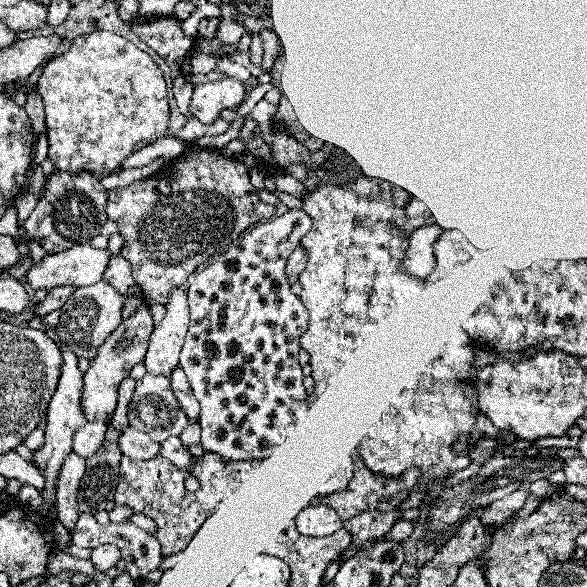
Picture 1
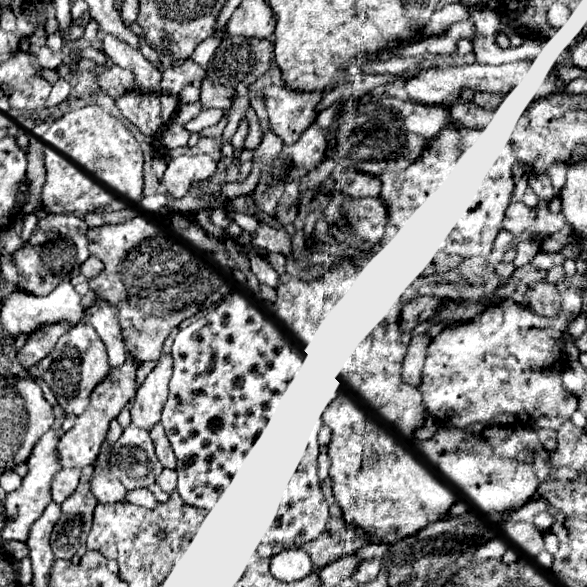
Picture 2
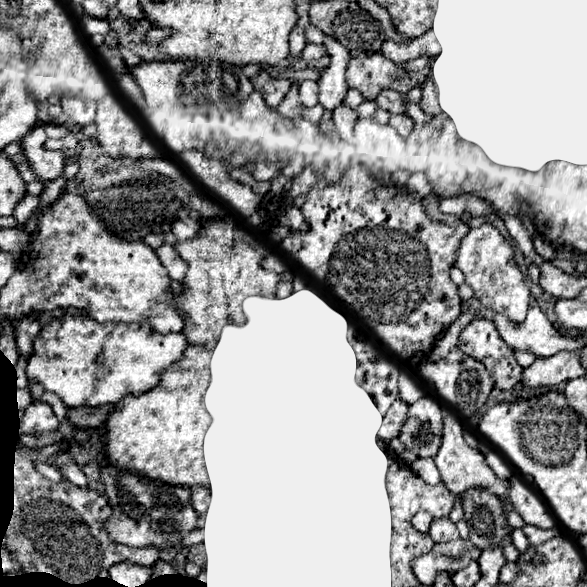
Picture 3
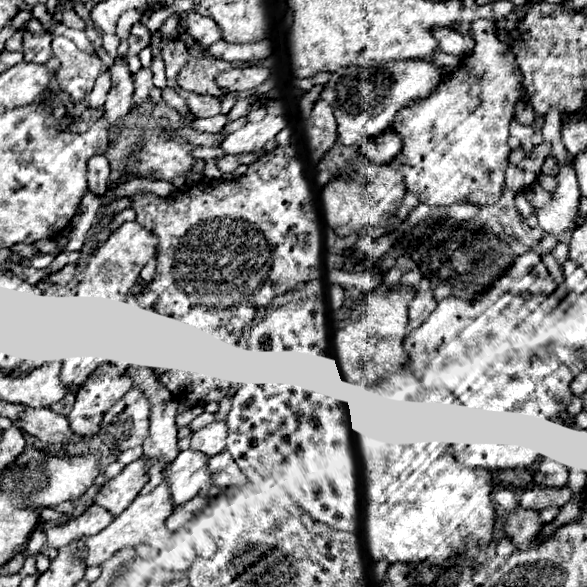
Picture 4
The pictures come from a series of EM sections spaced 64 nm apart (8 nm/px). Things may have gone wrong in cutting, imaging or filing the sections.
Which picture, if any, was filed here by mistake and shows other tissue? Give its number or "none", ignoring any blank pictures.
none

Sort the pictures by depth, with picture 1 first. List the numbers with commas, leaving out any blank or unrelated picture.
1, 2, 3, 4

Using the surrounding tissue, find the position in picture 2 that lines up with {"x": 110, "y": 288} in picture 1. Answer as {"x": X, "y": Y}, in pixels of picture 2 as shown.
{"x": 95, "y": 331}

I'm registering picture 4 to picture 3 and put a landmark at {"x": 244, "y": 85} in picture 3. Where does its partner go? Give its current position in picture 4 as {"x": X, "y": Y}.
{"x": 332, "y": 87}

